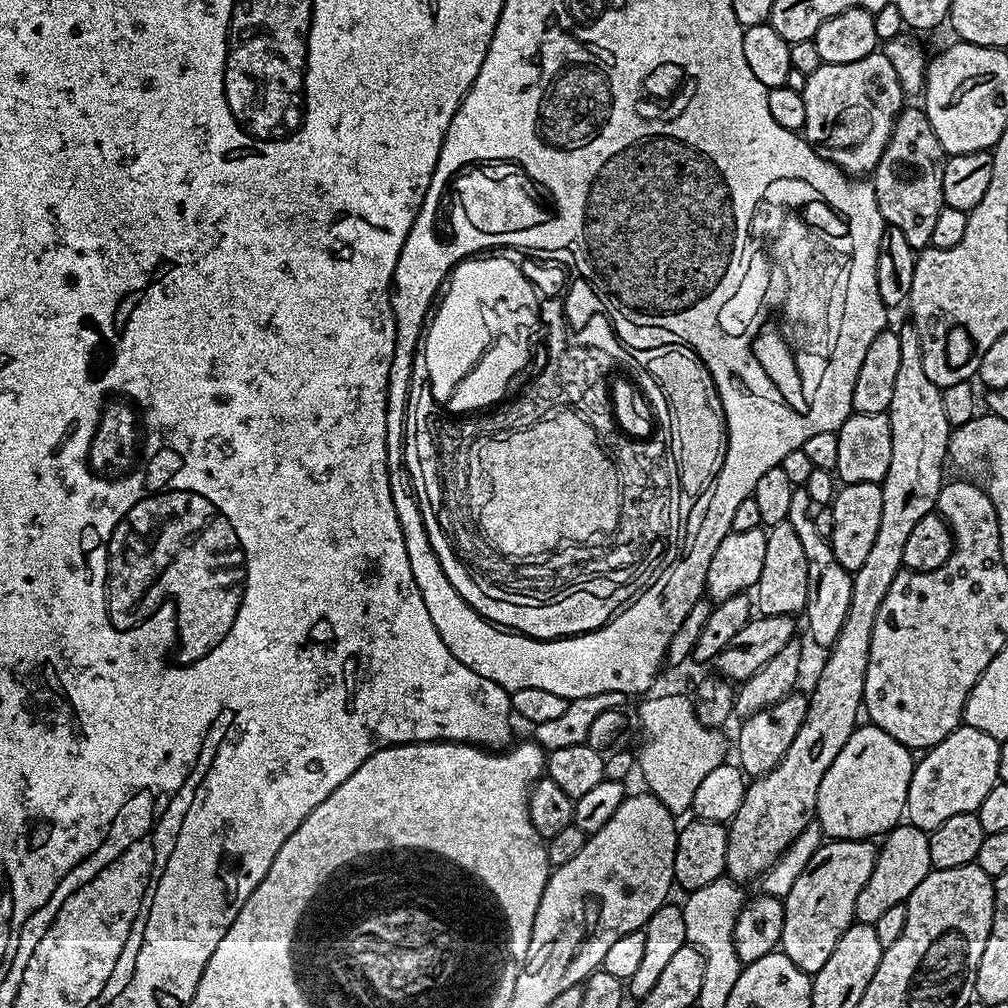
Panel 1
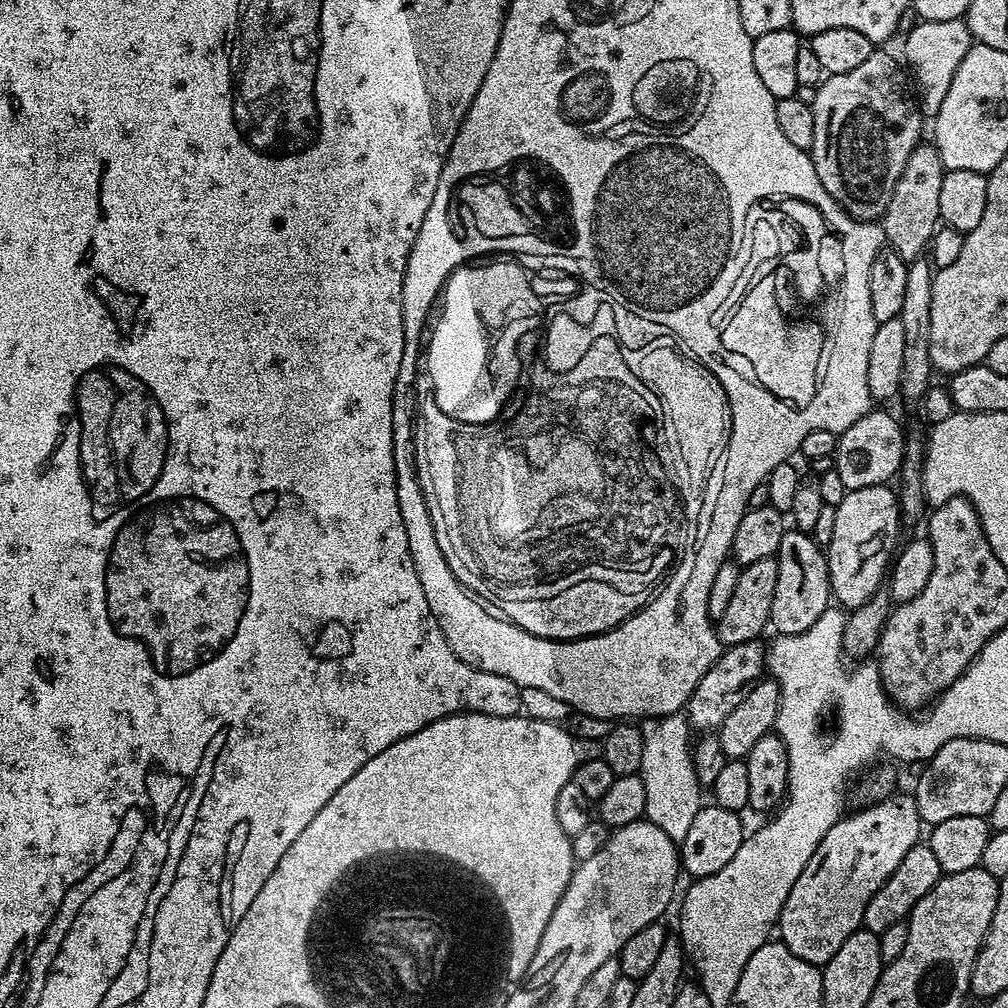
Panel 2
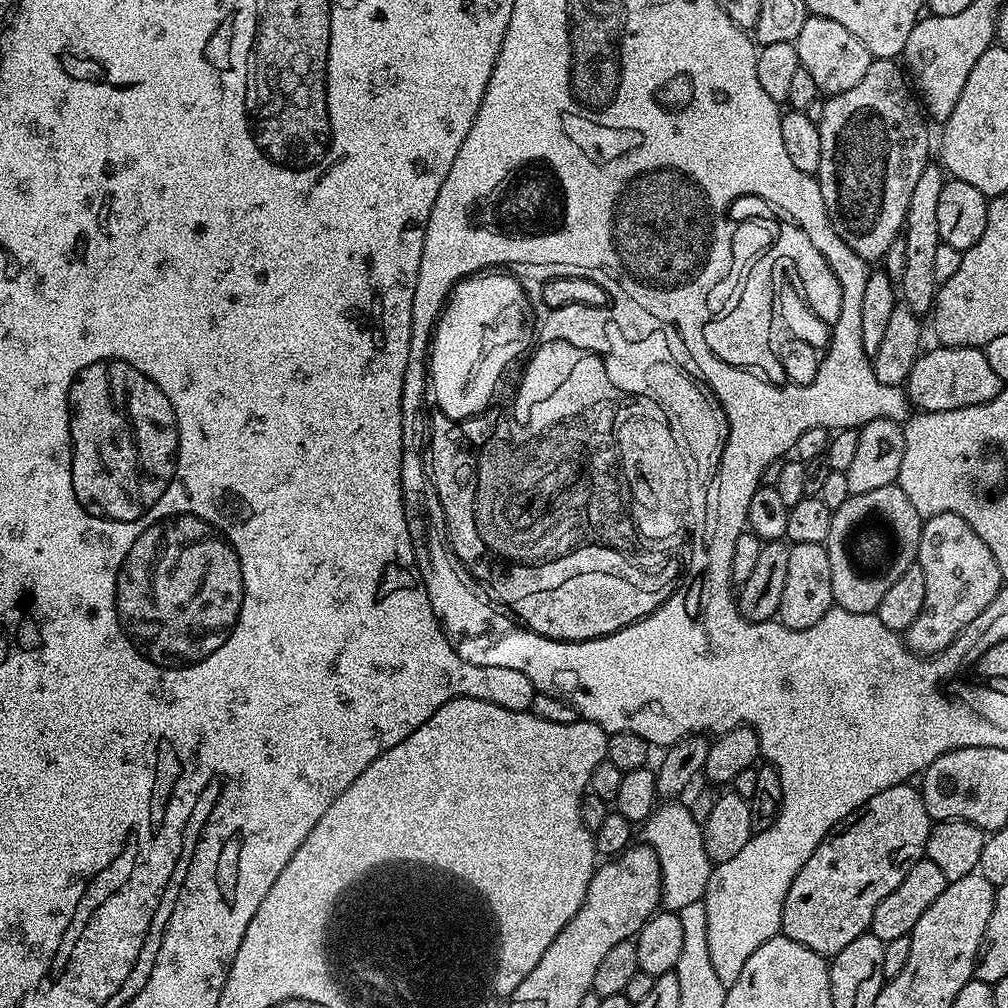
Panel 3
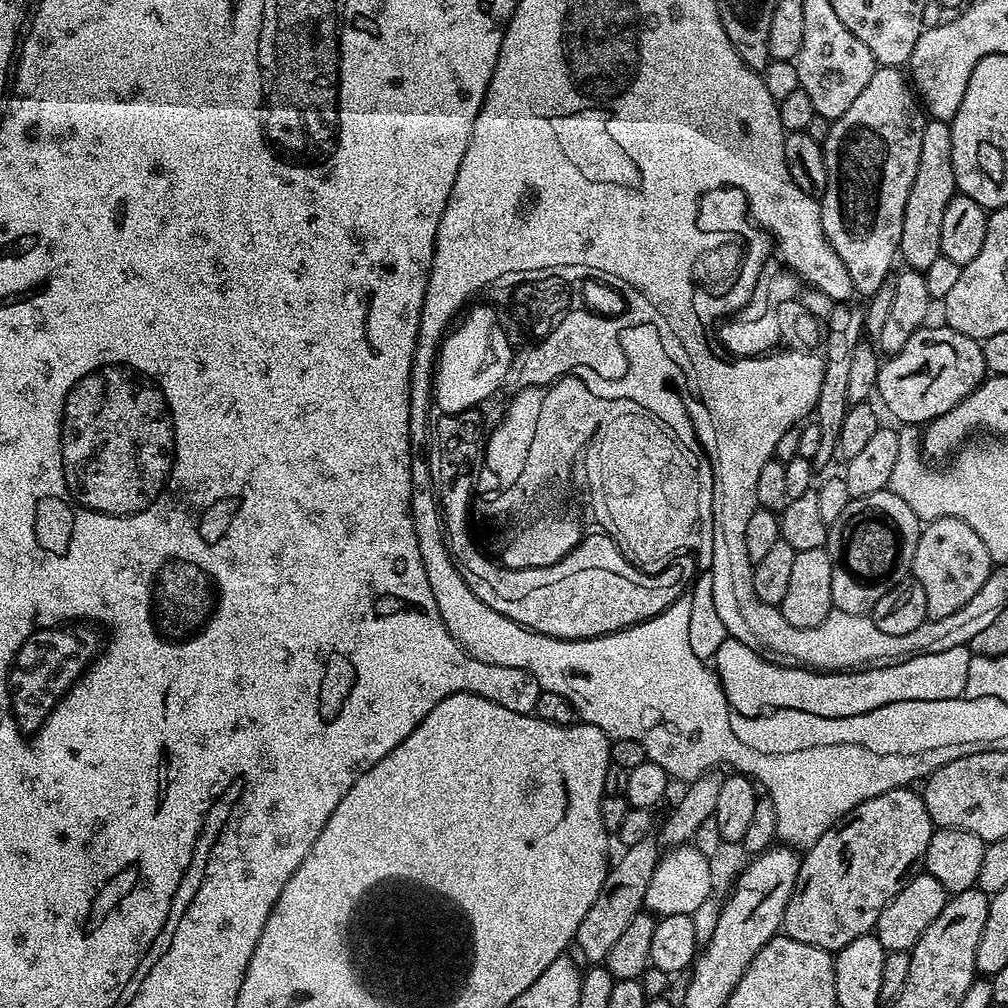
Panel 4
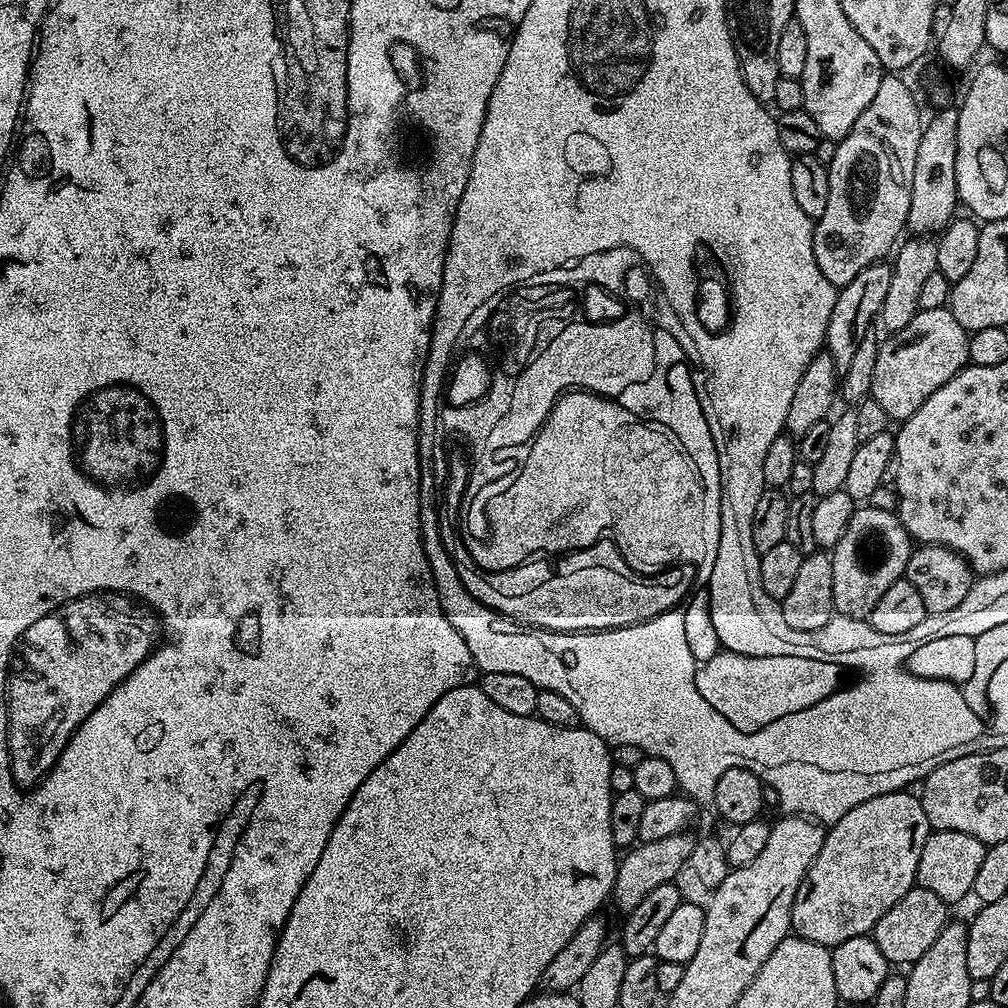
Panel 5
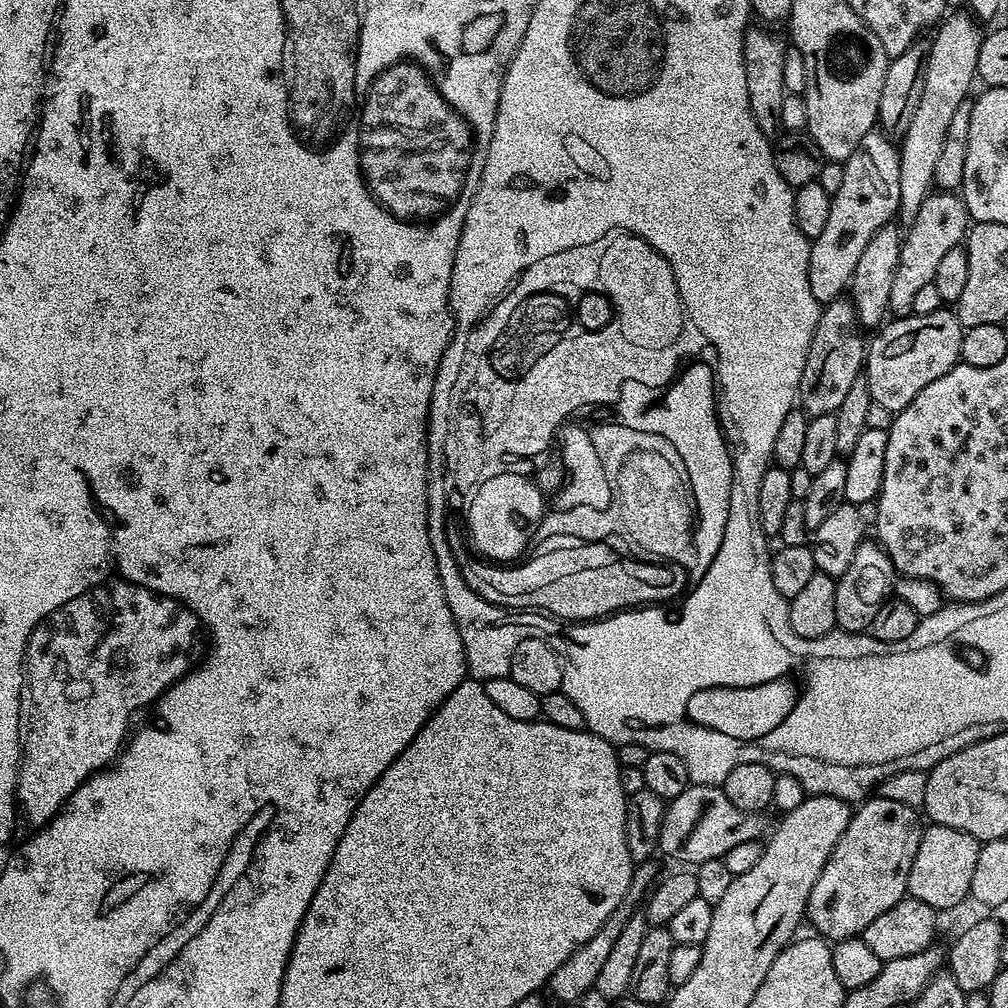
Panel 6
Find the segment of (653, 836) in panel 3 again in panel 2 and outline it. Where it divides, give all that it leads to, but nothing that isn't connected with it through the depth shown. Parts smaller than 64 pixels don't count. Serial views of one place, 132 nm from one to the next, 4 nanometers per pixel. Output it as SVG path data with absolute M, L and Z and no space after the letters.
M680 714L648 718L642 724L642 766L638 775L646 786L644 816L677 842L686 838L686 830L690 830L690 822L702 806L702 785L694 774L688 732L690 725Z

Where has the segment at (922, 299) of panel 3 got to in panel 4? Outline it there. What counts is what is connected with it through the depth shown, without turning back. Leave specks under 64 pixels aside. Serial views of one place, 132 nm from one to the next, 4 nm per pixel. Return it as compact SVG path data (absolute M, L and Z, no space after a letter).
M929 119L922 130L922 150L918 154L918 174L914 174L914 186L910 186L910 198L906 198L906 214L902 214L902 238L899 259L905 260L909 269L924 272L938 258L942 246L942 217L952 197L957 195L954 174L954 154L952 153L952 125L947 120Z

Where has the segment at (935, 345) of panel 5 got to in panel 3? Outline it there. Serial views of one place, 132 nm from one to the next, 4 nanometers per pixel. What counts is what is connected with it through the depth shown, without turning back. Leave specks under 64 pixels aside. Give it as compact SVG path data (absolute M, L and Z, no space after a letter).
M935 346L921 354L910 370L906 391L908 399L919 411L941 412L978 406L990 402L1000 393L1002 381L994 374L986 354L979 348L946 348Z

